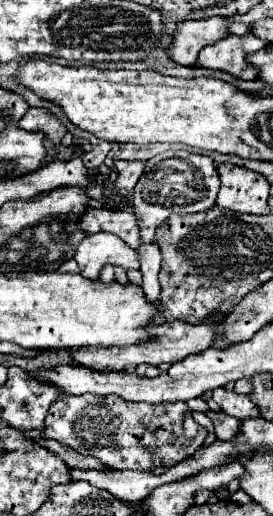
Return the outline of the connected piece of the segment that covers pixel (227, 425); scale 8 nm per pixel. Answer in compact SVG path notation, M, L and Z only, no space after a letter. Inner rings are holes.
M209 412L207 414L213 424L215 424L215 434L221 440L231 440L231 436L235 436L235 432L239 432L239 424L241 420L235 420L233 416L227 416L225 412Z

